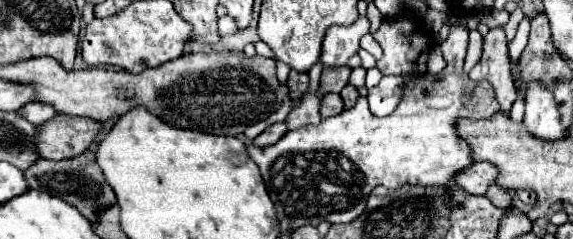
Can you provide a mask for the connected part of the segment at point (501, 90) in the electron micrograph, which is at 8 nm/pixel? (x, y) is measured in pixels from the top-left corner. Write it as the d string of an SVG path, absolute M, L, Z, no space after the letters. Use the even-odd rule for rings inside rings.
M493 28L483 38L483 56L479 64L469 72L471 80L487 80L495 90L495 98L501 106L501 112L507 114L517 98L517 90L509 72L509 54L507 38L503 28Z

